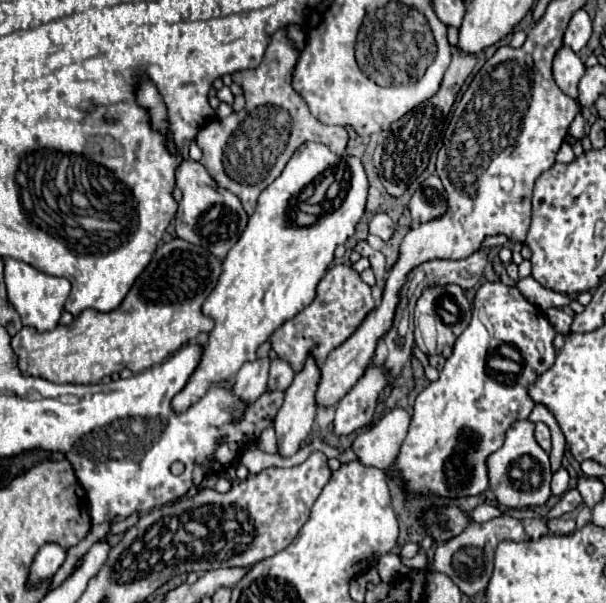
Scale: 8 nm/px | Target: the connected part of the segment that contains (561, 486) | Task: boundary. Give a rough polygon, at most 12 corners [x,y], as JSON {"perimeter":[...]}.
{"perimeter":[[564,467],[552,475],[552,495],[560,497],[568,489]]}

